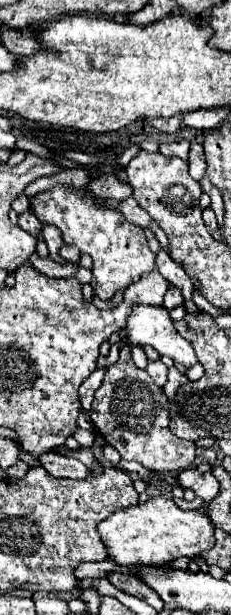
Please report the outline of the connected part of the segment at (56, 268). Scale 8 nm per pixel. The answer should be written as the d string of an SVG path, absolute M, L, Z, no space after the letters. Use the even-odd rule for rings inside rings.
M37 252L31 254L29 262L35 266L35 270L39 270L51 278L71 278L77 272L77 264L59 264L51 258L41 258Z

